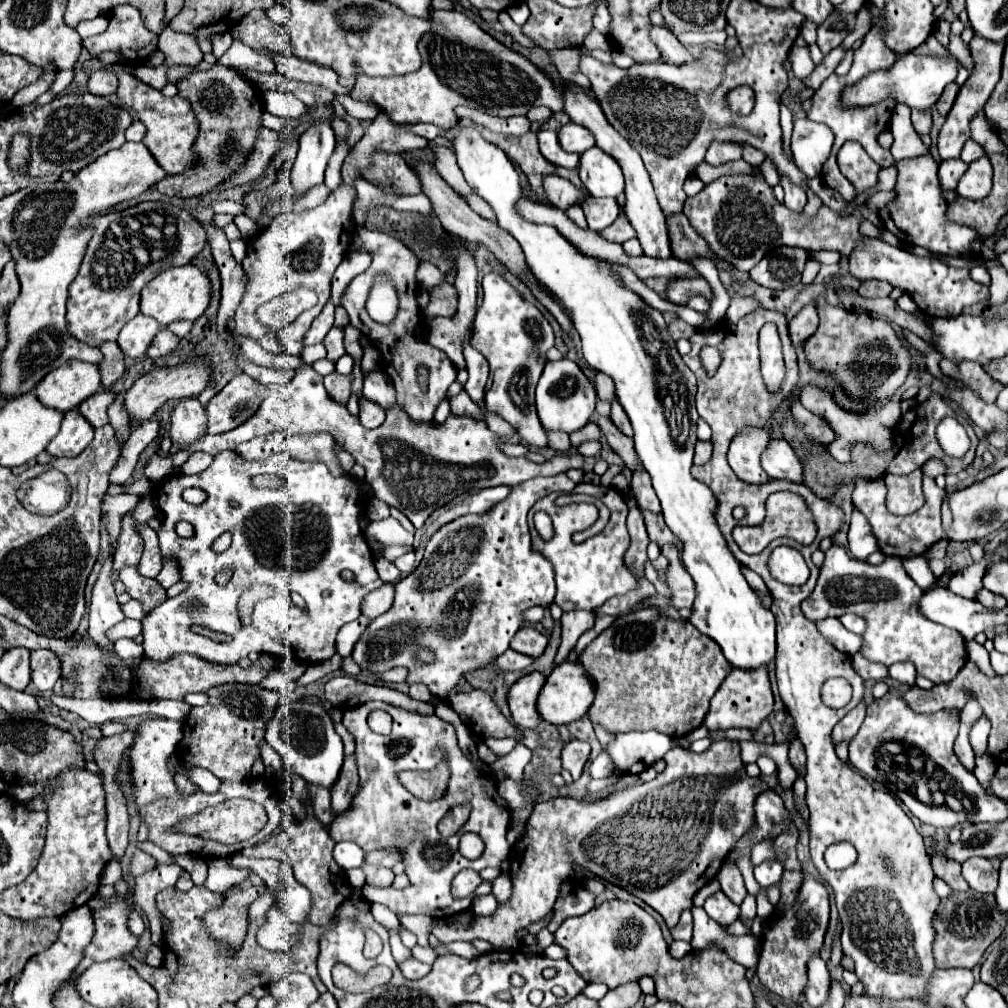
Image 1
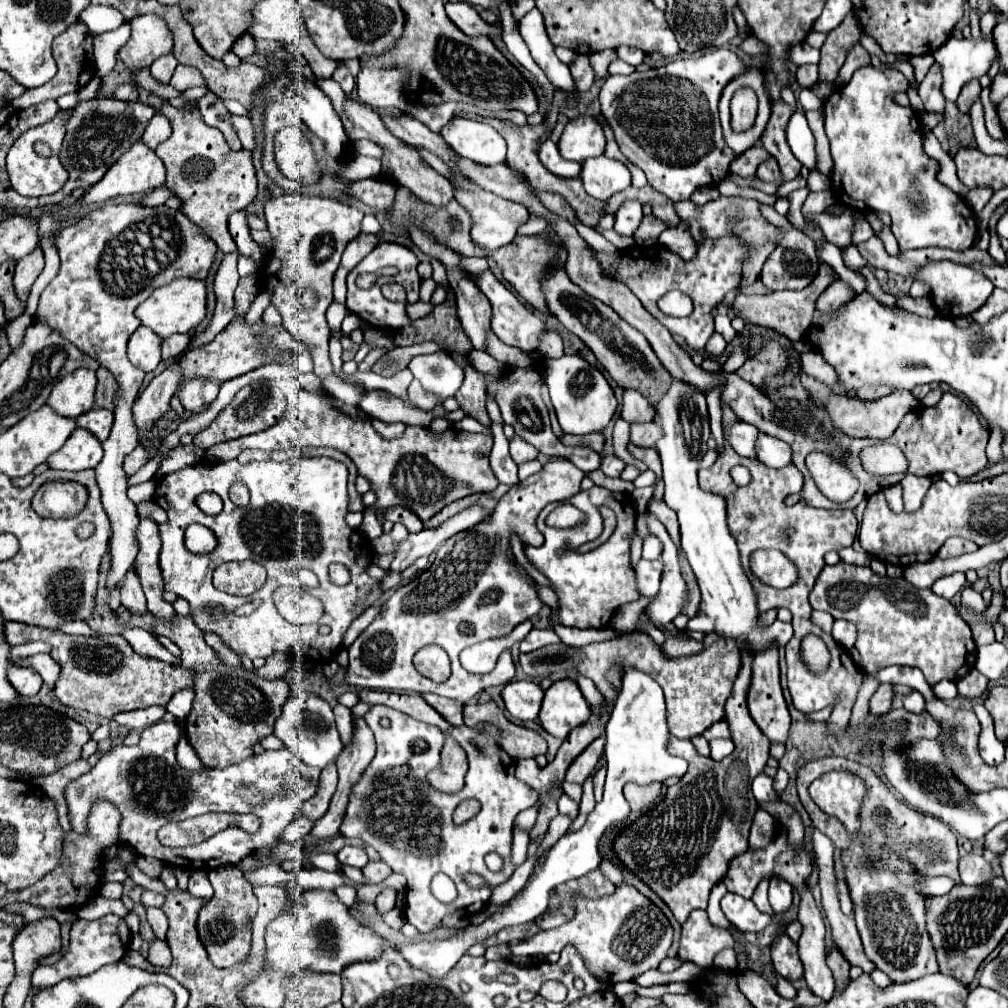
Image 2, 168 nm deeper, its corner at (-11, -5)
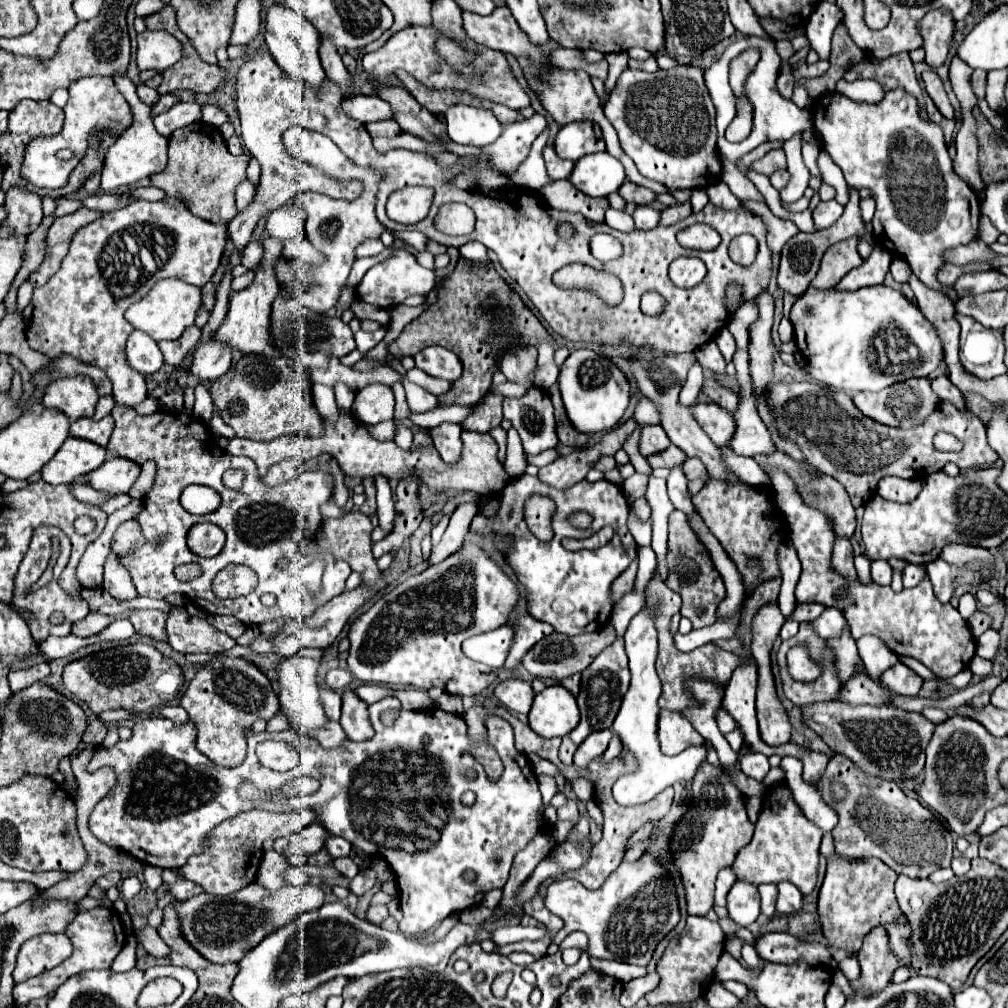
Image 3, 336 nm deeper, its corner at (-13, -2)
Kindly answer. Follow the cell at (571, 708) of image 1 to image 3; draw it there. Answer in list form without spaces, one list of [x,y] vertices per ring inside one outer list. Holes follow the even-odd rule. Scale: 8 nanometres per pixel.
[[[549,686],[539,692],[527,714],[529,726],[543,738],[569,734],[579,724],[575,696],[563,686]]]

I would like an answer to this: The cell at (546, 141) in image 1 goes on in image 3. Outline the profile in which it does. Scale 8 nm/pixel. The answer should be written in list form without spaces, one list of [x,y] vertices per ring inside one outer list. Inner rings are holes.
[[[545,146],[543,148],[543,160],[547,166],[547,174],[551,180],[561,180],[561,178],[569,178],[571,170],[573,170],[573,162],[571,160],[563,160],[555,154],[553,146]]]

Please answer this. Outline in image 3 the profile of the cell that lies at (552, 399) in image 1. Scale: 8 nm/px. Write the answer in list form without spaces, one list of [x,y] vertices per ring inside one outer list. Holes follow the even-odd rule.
[[[573,350],[559,372],[559,390],[563,404],[573,426],[583,434],[607,432],[619,424],[629,406],[629,380],[627,376],[607,358],[593,350]]]

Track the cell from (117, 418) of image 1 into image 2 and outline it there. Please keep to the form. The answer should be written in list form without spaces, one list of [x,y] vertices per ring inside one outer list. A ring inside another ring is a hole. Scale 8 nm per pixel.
[[[105,367],[97,369],[97,393],[95,393],[95,405],[105,409],[115,409],[115,391],[119,391],[117,383],[113,381],[111,371]]]

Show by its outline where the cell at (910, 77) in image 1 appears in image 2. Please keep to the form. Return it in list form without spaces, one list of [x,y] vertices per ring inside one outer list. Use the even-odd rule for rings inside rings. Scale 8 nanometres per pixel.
[[[983,35],[981,39],[951,37],[933,53],[933,57],[943,73],[943,97],[947,101],[955,101],[967,81],[979,79],[987,73],[991,61],[997,57],[997,49],[993,39],[987,35]]]

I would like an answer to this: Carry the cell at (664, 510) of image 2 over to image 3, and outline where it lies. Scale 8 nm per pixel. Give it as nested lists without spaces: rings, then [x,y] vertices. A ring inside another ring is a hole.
[[[673,512],[669,516],[669,552],[667,552],[667,564],[669,564],[669,576],[665,578],[665,584],[677,592],[683,598],[681,616],[689,618],[693,628],[705,628],[711,626],[717,618],[717,606],[725,598],[725,584],[715,570],[709,552],[701,552],[701,544],[697,544],[697,536],[693,536],[693,530],[687,524],[687,516],[683,512]],[[703,608],[703,616],[697,616],[697,610]]]

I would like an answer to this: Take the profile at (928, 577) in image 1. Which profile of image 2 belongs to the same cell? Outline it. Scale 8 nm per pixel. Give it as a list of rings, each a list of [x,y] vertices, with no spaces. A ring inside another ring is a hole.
[[[951,573],[951,575],[945,575],[945,577],[941,577],[941,579],[937,579],[935,583],[933,583],[933,593],[935,595],[939,595],[939,597],[945,597],[945,599],[953,599],[959,591],[961,591],[961,587],[965,585],[965,573]]]

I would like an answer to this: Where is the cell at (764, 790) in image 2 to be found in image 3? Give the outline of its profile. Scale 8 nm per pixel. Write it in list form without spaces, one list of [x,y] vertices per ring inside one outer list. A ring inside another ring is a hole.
[[[747,752],[739,758],[739,766],[741,772],[755,778],[755,780],[763,780],[769,772],[769,762],[765,754],[755,754],[755,752]]]

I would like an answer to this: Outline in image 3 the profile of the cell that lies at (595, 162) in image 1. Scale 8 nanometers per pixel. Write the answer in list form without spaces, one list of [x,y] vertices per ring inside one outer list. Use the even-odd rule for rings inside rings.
[[[597,152],[593,156],[583,156],[575,162],[571,172],[571,184],[587,196],[607,196],[617,192],[625,182],[625,172],[619,160],[607,152]]]

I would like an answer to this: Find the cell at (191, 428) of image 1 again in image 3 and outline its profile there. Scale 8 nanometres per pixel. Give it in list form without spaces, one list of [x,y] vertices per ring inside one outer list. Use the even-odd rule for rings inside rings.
[[[213,334],[213,340],[209,340],[209,344],[201,344],[197,348],[193,356],[191,374],[197,380],[213,382],[221,378],[229,366],[231,366],[231,352],[229,348],[225,348],[225,344],[217,344],[217,336]]]

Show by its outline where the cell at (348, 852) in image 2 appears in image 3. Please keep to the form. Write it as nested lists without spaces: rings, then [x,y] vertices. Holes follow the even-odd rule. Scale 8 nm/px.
[[[329,836],[329,838],[325,840],[325,850],[327,850],[333,858],[341,858],[341,856],[349,856],[351,844],[349,844],[345,838]]]

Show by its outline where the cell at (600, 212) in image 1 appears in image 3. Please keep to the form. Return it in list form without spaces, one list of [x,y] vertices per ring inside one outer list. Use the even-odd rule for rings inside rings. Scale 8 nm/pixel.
[[[639,206],[633,214],[635,226],[639,230],[653,230],[659,226],[659,218],[661,218],[661,210],[653,208],[653,206]]]

